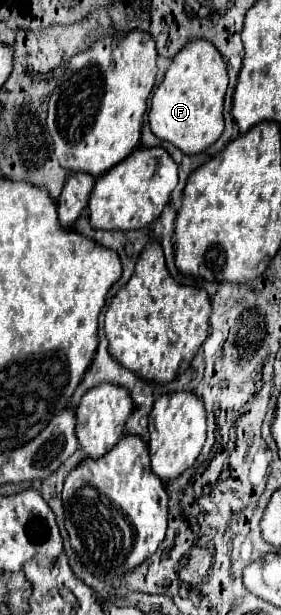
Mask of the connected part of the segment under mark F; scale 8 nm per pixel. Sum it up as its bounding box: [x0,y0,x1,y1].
[149,39,227,155]

